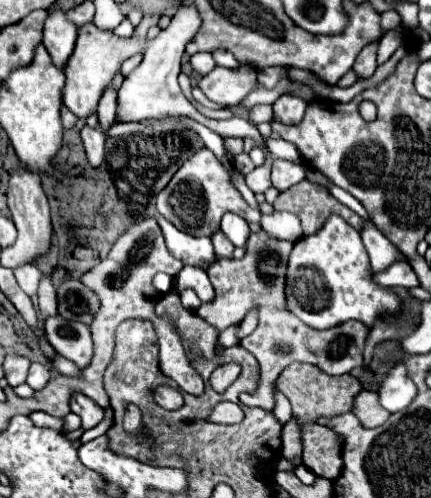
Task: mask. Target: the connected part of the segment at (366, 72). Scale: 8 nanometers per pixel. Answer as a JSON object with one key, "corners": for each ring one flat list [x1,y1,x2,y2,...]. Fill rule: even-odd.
{"corners":[[372,41,372,43,368,43,368,45,360,51,360,55,356,57,354,71,358,73,358,77,370,77,370,75,374,73,374,69,378,67,378,63,376,63,378,43,380,43,380,41]]}

